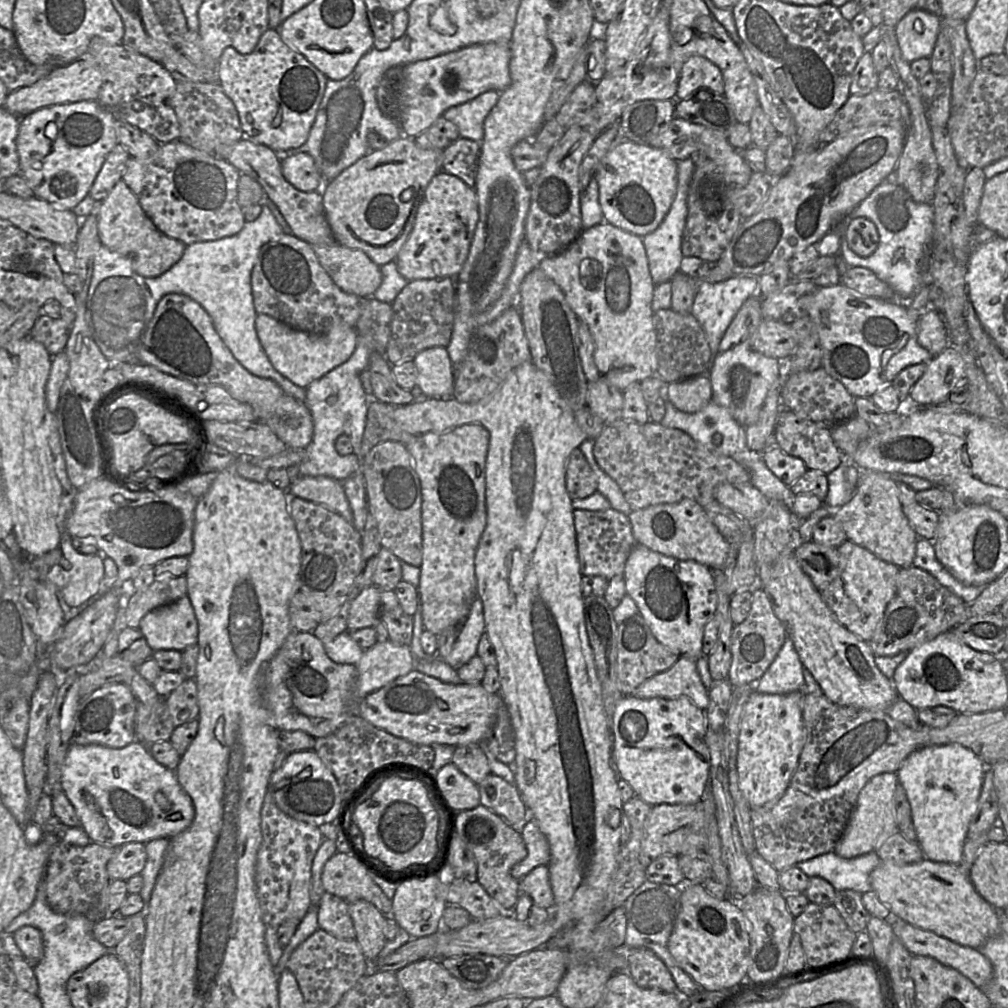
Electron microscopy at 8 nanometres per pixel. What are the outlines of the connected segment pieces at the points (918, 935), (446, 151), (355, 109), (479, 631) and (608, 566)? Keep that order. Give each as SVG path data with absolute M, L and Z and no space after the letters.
M902 919L895 921L892 927L896 938L905 945L912 955L934 958L941 964L959 971L979 988L985 987L991 981L994 970L993 965L980 950L958 944L932 931L924 930L907 923Z
M459 137L443 149L440 171L452 174L469 187L475 187L480 143Z
M400 37L397 42L392 41L388 48L379 53L373 52L375 48L371 48L359 59L347 77L342 80L327 80L315 121L304 145L304 149L313 157L324 184L336 178L371 150L368 144L369 132L376 132L387 142L402 136L398 121L385 115L379 108L376 92L388 69L421 60L420 57L412 57L409 38L406 40L404 53L394 54L403 48L403 39Z
M476 597L466 619L460 625L459 634L452 651L442 660L457 670L477 655L479 640L484 632L483 605L481 600Z
M609 508L607 510L574 509L573 517L582 575L602 576L608 581L614 577L624 577L626 561L636 545L629 516Z

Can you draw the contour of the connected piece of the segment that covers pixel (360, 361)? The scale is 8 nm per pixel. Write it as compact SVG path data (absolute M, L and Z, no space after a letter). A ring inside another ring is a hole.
M357 333L357 347L351 357L306 387L304 403L311 413L314 429L313 438L304 449L304 459L299 463L299 477L327 476L343 482L360 471L363 460L358 455L362 445L369 402L374 400L373 395L366 394L360 374L367 369L370 354L373 351L375 350ZM340 435L347 435L350 438L353 446L352 454L341 456L336 451L335 442Z

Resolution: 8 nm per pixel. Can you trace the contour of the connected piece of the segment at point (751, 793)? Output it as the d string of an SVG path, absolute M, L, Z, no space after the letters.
M756 690L742 713L738 754L738 784L751 809L771 809L784 795L805 744L803 691L765 694Z

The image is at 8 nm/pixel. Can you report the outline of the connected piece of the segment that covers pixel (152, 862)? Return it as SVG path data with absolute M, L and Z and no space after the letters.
M156 838L145 843L147 861L143 871L140 873L143 878L143 887L139 892L145 904L148 904L151 899L157 877L164 863L169 840L167 838Z

